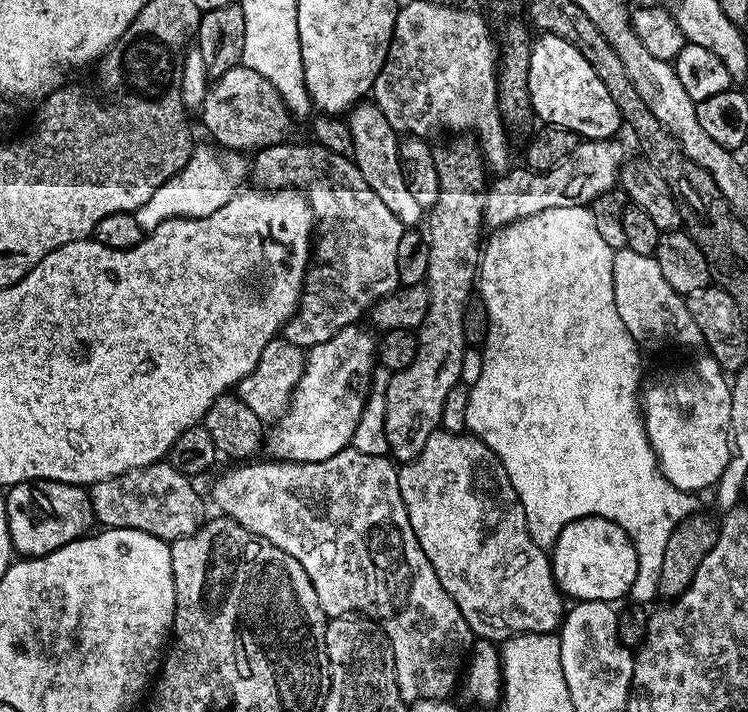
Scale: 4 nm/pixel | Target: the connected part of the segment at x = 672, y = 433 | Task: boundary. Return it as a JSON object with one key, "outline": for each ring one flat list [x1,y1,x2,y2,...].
{"outline":[[701,354,693,364,685,366,681,372,672,372,669,376,664,376,661,380,656,380,652,385,643,389,642,395,639,397,638,403,642,409,642,419,644,421,644,429,648,435,650,446,654,450,657,462,660,463,660,472,670,481,679,492,691,492,693,494,700,494,703,488,711,489,722,474,722,470,726,470,726,462,730,458,730,446,732,445,732,438,728,435,730,430,730,402,732,401,732,389,730,387,729,377,718,366,715,358,707,354]]}

